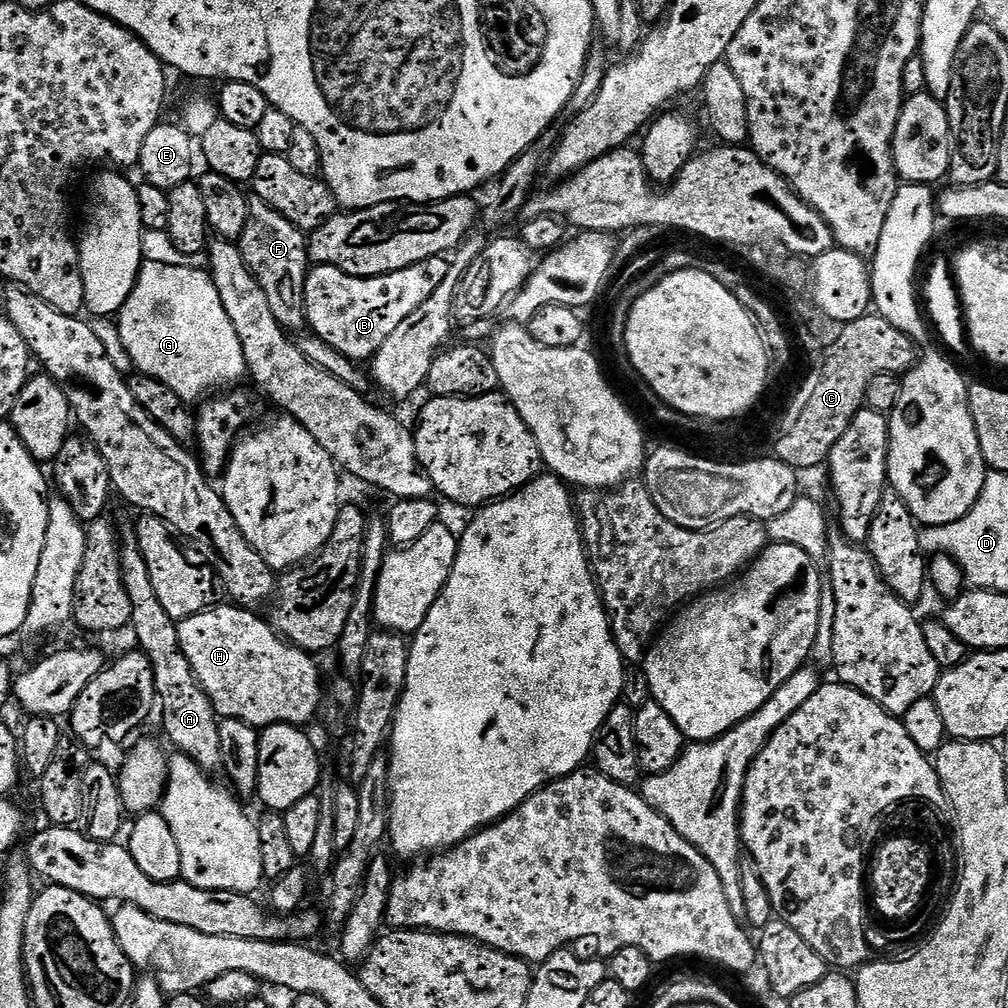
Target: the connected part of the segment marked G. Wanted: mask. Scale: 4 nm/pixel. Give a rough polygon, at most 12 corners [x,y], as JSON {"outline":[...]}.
{"outline":[[144,260],[118,313],[135,371],[190,406],[248,376],[200,268]]}

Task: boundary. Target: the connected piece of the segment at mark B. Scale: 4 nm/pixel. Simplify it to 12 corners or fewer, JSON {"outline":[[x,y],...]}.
{"outline":[[435,256],[385,276],[315,265],[307,327],[371,361],[442,286]]}

